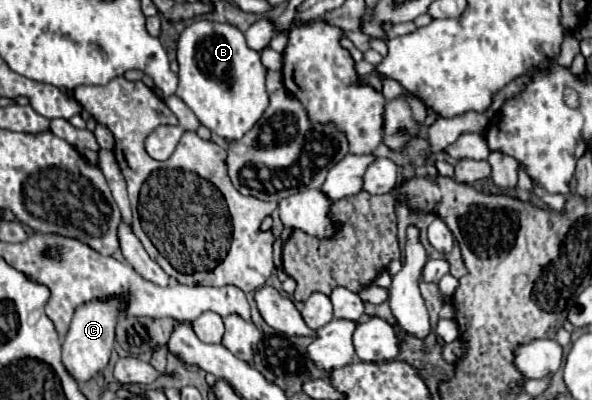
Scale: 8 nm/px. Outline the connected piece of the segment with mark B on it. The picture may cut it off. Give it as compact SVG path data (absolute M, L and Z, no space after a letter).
M199 20L187 26L177 44L179 88L177 96L195 112L199 122L225 140L243 138L269 106L265 72L259 52L253 52L243 32L231 24Z

